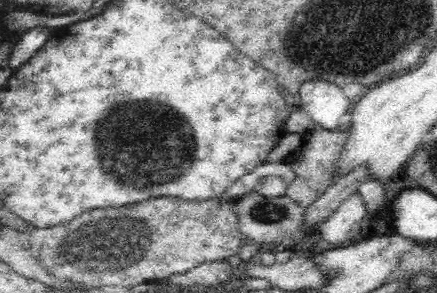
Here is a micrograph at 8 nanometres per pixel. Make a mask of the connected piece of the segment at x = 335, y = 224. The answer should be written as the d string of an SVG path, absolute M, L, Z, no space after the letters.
M360 194L350 195L323 223L316 226L320 238L328 244L340 244L359 237L364 218L364 204Z

